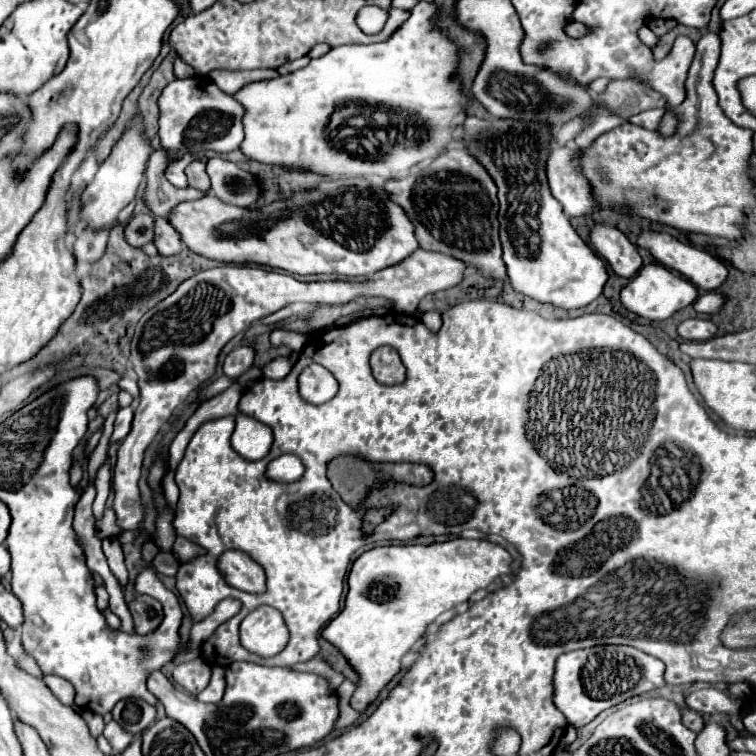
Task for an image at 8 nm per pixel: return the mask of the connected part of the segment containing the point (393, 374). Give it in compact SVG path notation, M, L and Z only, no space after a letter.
M382 346L372 353L370 367L374 377L384 385L398 385L406 379L406 369L400 361L400 355L390 346Z

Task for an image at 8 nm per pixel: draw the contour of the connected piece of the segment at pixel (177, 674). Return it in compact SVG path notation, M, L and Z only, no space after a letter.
M204 657L180 663L174 667L174 681L190 695L198 695L210 681L210 663Z

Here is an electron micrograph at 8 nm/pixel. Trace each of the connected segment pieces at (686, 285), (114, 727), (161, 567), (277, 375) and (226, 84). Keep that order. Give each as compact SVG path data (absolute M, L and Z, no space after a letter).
M650 263L650 265L644 265L644 267L650 267L654 271L642 271L640 269L640 273L634 275L630 279L630 283L622 289L620 299L622 299L622 305L628 311L632 311L632 313L636 313L644 319L650 319L650 321L662 321L662 319L672 317L676 311L684 309L686 305L694 303L694 299L698 297L698 289L696 289L694 283L690 283L688 279L672 273L664 265Z
M108 721L106 723L106 729L104 729L104 737L108 739L108 743L112 745L112 749L114 749L114 753L122 753L134 739L136 739L136 735L132 735L132 733L128 733L126 729L120 729L120 725L116 723L116 721Z
M160 551L160 553L154 557L152 565L154 565L154 571L156 571L156 573L168 575L168 577L176 575L176 571L178 571L178 561L174 559L174 555L170 555L170 553L166 553L166 551Z
M276 357L274 361L270 361L268 365L262 367L262 375L268 379L282 379L290 373L290 369L292 369L292 365L290 365L288 357Z
M216 69L210 73L210 77L216 81L216 85L226 91L226 93L236 93L242 85L250 81L262 81L262 79L272 79L276 77L278 71L274 69L252 69L252 71L224 71Z

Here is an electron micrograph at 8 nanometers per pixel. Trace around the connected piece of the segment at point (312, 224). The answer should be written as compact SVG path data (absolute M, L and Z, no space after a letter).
M358 177L328 179L312 191L296 193L286 201L276 201L262 209L242 209L222 203L214 195L204 195L196 201L178 203L170 211L168 221L180 233L182 243L196 255L220 263L258 263L296 275L374 275L376 271L404 261L420 247L406 213L394 205L382 189L374 189Z

